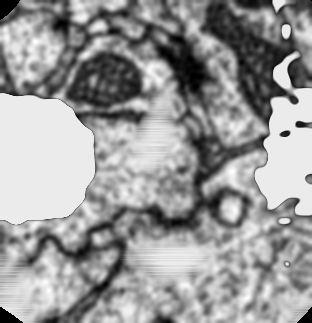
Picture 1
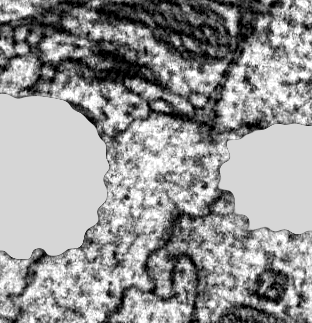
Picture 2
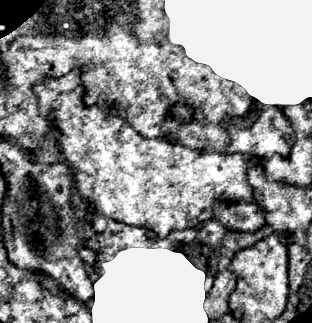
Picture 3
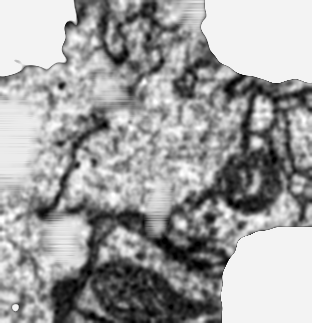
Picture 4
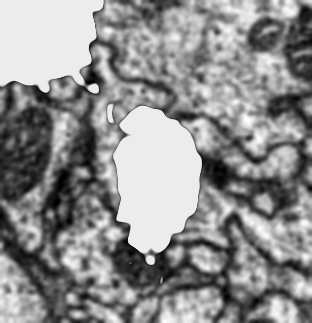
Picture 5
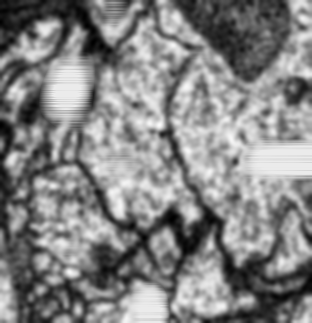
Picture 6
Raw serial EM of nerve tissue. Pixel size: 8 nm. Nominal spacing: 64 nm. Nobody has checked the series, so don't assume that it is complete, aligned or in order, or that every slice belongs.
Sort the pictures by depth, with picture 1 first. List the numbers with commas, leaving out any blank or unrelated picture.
1, 2, 4, 5, 3, 6

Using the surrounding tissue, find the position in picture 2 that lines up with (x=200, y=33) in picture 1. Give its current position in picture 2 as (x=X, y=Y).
(x=104, y=36)

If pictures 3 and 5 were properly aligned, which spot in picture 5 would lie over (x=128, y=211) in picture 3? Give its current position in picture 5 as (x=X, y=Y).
(x=107, y=191)

